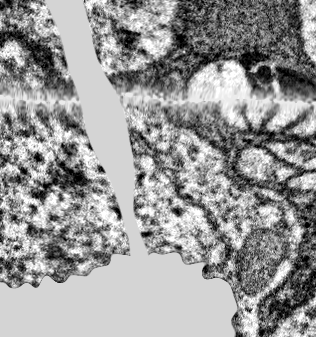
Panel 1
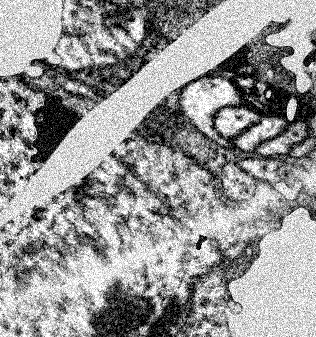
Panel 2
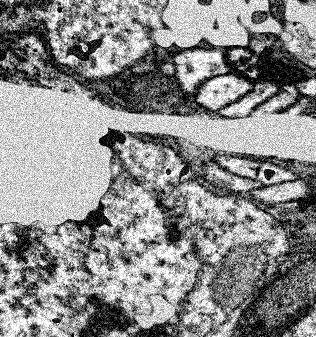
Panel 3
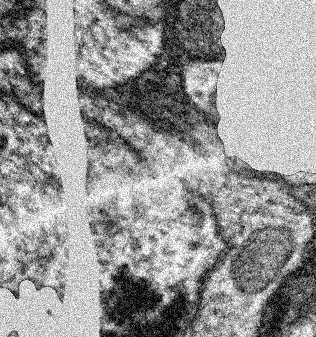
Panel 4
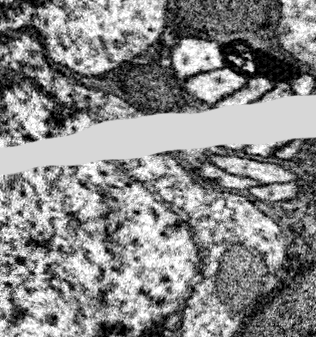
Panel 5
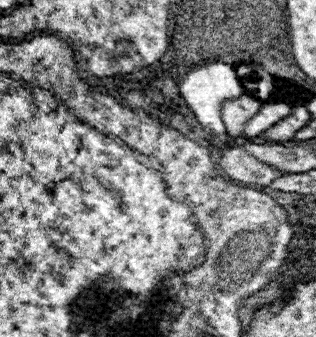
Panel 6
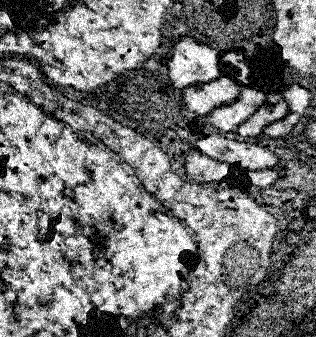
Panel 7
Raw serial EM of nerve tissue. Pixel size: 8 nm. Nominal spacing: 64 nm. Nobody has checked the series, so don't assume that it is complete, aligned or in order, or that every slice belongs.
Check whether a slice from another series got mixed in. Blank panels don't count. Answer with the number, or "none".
none

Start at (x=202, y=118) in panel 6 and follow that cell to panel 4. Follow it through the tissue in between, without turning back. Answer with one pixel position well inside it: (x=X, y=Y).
(x=201, y=79)

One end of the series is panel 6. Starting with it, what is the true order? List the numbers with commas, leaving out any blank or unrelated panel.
6, 1, 2, 4, 3, 5, 7

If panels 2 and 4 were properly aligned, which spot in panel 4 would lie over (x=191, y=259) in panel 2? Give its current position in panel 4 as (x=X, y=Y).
(x=197, y=247)

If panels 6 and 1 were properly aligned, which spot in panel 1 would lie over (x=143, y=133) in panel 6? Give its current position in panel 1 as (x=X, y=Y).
(x=163, y=131)

